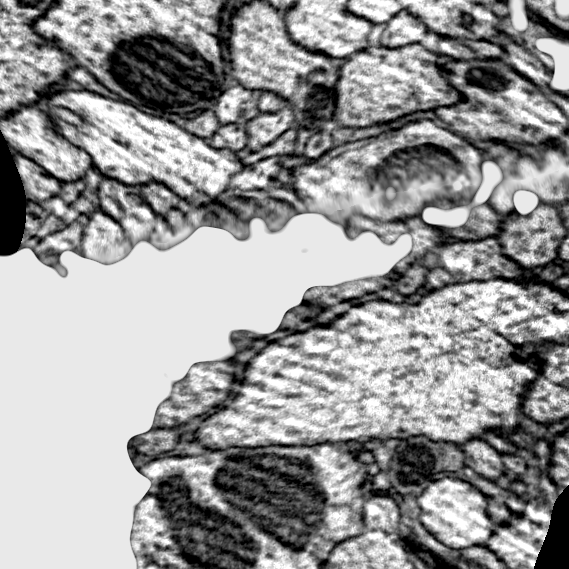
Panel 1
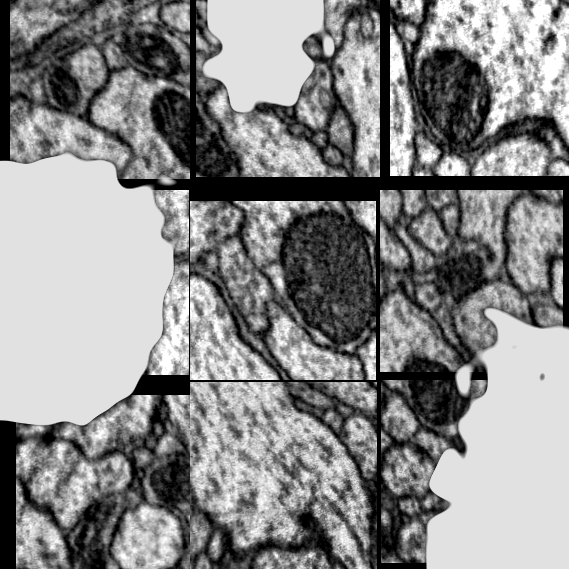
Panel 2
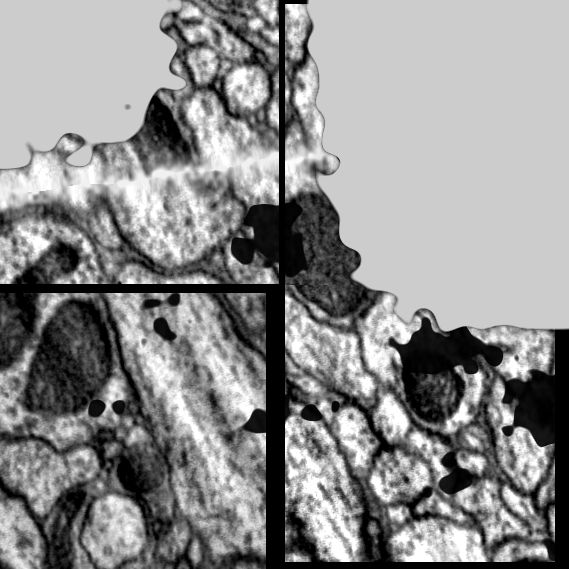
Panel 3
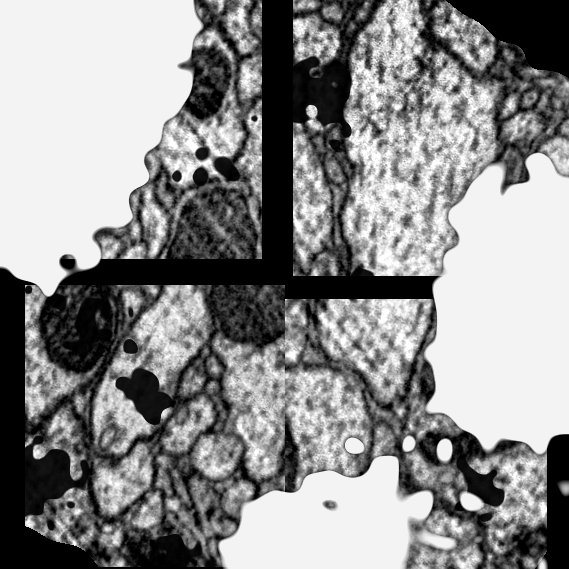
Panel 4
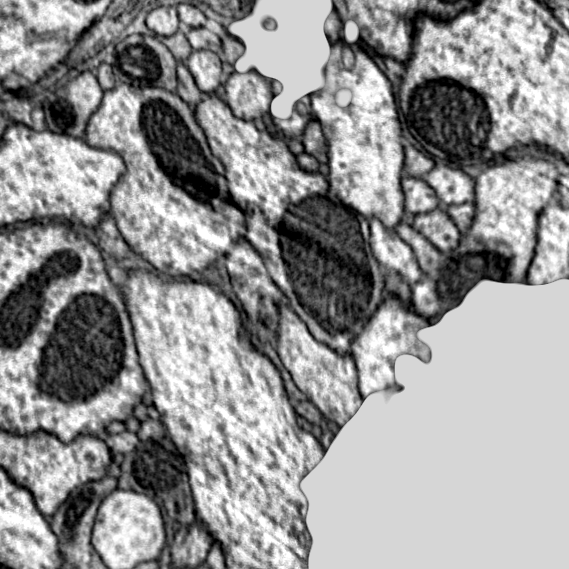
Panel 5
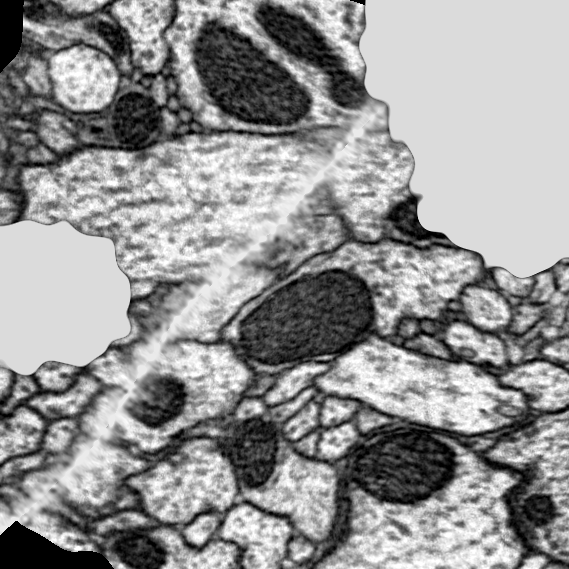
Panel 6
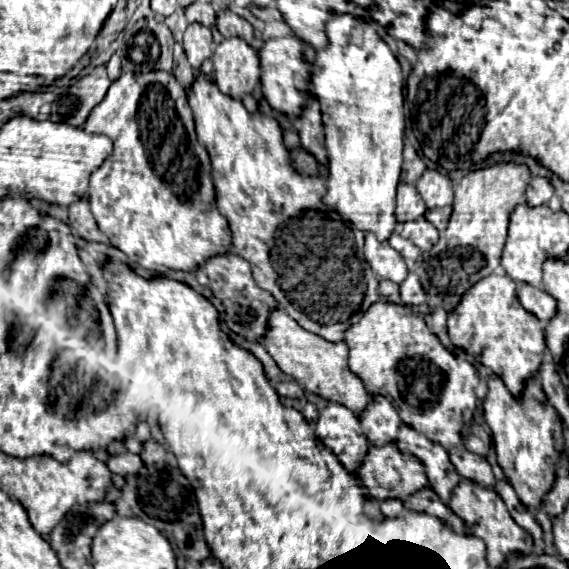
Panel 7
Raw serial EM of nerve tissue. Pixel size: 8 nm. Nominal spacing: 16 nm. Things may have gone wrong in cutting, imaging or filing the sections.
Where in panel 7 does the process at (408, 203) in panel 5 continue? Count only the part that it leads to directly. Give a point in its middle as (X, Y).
(410, 206)

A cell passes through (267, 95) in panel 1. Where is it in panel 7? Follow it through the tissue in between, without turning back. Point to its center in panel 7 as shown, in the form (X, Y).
(440, 217)

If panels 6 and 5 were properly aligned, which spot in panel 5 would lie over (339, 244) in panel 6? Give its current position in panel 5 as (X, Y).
(254, 251)

